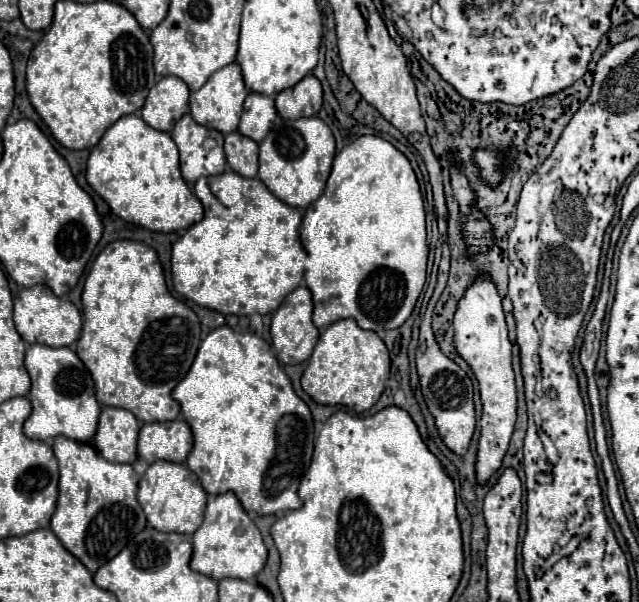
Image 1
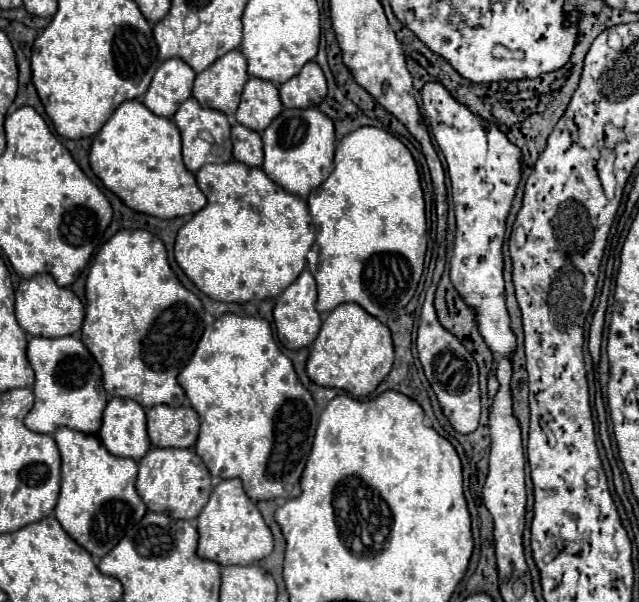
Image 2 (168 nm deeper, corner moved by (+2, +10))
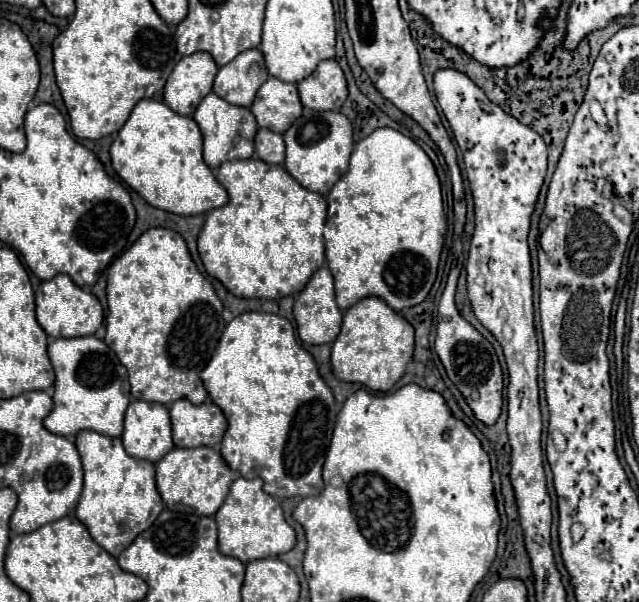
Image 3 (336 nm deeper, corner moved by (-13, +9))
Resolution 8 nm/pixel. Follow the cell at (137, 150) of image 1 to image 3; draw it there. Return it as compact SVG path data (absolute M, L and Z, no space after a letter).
M145 98L133 108L129 120L113 140L111 162L115 172L151 206L173 214L195 216L215 210L229 200L227 190L203 162L201 148L201 130L193 116L175 114L165 102Z

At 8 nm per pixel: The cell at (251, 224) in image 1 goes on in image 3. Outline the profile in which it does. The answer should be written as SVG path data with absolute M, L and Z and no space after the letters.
M259 158L225 162L217 170L217 180L229 192L229 202L215 208L199 234L197 246L205 270L217 278L229 292L239 298L271 298L279 300L297 294L305 288L311 274L325 262L325 224L327 224L327 195L321 196L303 188L283 166L267 164Z

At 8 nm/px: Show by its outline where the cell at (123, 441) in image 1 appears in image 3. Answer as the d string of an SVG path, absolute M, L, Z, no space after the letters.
M133 400L125 412L123 446L129 456L159 462L175 448L171 438L171 420L165 404Z

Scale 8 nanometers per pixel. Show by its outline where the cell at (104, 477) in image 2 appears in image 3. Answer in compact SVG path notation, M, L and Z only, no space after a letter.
M83 430L75 438L83 460L85 484L75 516L87 526L91 538L111 556L119 556L143 530L147 530L163 510L163 500L155 486L155 466L125 452L121 438L109 438L93 430Z

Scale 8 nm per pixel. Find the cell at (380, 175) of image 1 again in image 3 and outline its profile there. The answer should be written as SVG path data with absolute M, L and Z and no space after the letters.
M377 128L355 144L349 172L331 188L327 204L325 256L335 278L337 306L345 310L367 296L383 298L397 312L421 304L435 282L447 230L439 178L425 150L393 128Z

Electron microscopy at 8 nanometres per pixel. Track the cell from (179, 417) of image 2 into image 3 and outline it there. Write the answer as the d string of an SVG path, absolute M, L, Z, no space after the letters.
M177 400L169 408L173 424L173 442L179 448L217 446L227 430L227 418L223 410L207 400L203 404L191 404L189 400Z

